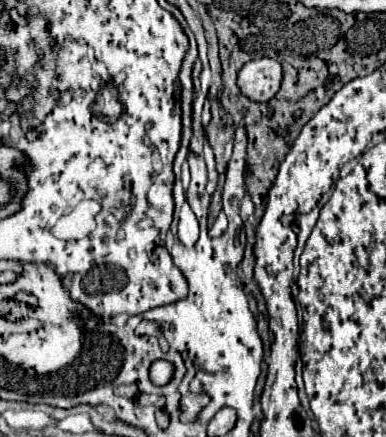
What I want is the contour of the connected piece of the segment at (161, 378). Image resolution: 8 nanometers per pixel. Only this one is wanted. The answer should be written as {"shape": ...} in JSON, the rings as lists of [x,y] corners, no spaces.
{"shape":[[[155,361],[151,365],[151,381],[155,385],[165,385],[173,375],[173,365],[169,361]]]}

